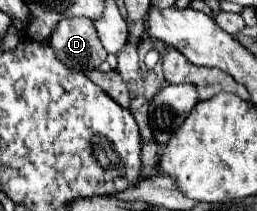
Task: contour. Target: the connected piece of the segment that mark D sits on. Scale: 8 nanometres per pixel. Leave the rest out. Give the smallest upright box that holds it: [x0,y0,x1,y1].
[49,18,107,74]

